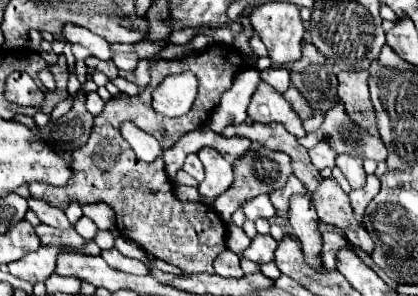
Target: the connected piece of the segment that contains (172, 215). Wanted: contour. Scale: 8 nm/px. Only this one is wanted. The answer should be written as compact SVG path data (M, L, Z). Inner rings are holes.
M152 83L138 97L112 97L106 101L104 111L94 119L94 129L88 143L72 153L74 177L66 187L50 187L44 183L30 183L30 195L46 201L48 205L66 209L70 201L84 203L108 203L118 221L122 237L138 243L146 253L180 267L184 273L214 273L212 261L222 253L226 229L218 213L210 205L180 201L174 195L174 185L164 171L164 161L158 157L154 163L140 161L132 147L120 133L124 121L132 121L142 131L152 133L162 147L172 147L182 135L188 133L188 115L170 119L158 115L150 107Z

